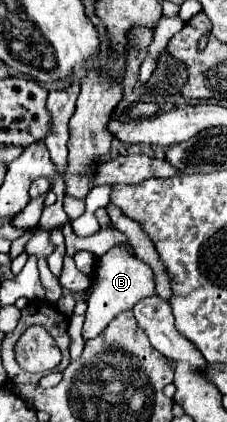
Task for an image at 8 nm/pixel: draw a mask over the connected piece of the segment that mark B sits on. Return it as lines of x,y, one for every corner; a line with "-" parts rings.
117,243
103,257
99,257
95,277
97,277
95,289
89,299
89,307
87,307
85,323
83,323
83,331
81,331
83,339
97,337
119,311
133,309
135,303
139,303
141,299
155,295
155,281
153,281
151,267
147,263
143,263
141,259
129,255
129,251
123,243

